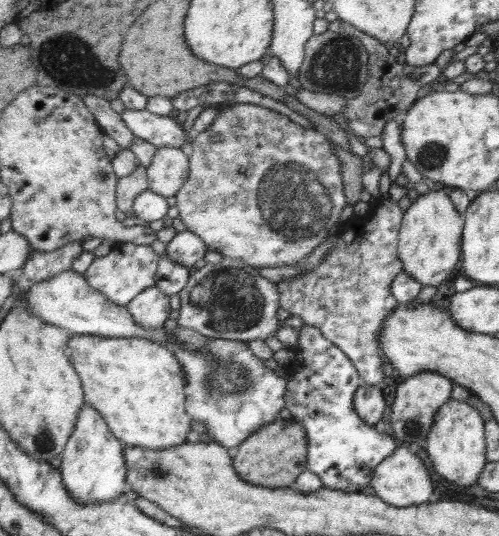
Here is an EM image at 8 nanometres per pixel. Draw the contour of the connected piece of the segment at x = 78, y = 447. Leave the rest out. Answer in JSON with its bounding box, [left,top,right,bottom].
[60,403,129,503]

